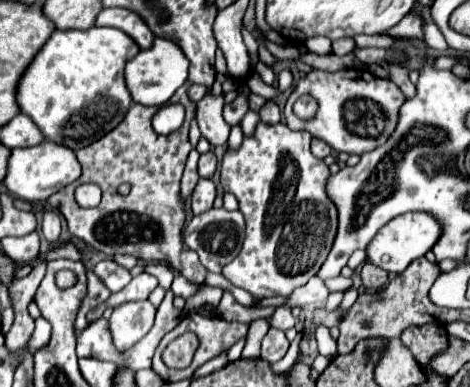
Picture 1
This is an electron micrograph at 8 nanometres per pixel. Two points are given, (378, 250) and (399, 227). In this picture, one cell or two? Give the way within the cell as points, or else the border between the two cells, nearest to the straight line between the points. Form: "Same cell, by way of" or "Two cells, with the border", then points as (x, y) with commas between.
Same cell, by way of (399, 244)

